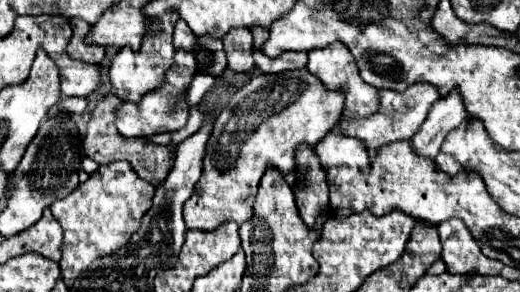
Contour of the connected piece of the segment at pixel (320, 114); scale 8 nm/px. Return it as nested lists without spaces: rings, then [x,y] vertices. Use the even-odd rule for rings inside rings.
[[[303,70],[283,72],[283,74],[265,74],[265,76],[253,76],[245,84],[247,96],[243,100],[231,100],[223,112],[217,116],[213,134],[207,142],[205,160],[203,160],[203,174],[195,186],[193,196],[185,202],[183,216],[189,230],[205,230],[211,232],[215,226],[221,226],[225,222],[235,220],[237,224],[243,224],[253,218],[253,204],[255,194],[259,188],[259,182],[263,174],[269,170],[269,166],[277,168],[279,174],[289,174],[295,170],[295,152],[297,146],[307,144],[315,146],[333,126],[339,122],[339,110],[343,110],[343,94],[331,94],[323,90],[323,84]]]

